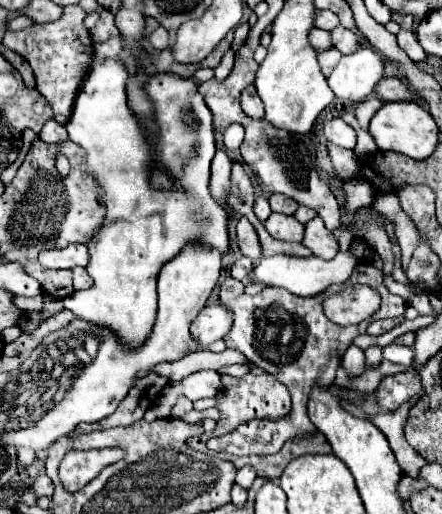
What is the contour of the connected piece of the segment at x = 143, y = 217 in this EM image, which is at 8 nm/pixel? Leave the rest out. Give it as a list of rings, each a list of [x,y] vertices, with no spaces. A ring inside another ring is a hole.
[[[93,57],[91,71],[87,73],[81,91],[75,99],[71,119],[65,123],[69,139],[87,151],[87,167],[93,173],[93,177],[99,181],[107,205],[107,223],[97,231],[97,235],[93,235],[93,239],[87,245],[91,255],[87,267],[91,271],[91,277],[95,279],[95,285],[87,291],[73,291],[69,297],[65,297],[65,307],[73,311],[75,317],[113,331],[113,335],[119,339],[119,343],[125,349],[135,351],[149,339],[157,317],[155,285],[157,285],[159,267],[163,267],[165,261],[173,259],[173,255],[177,255],[177,251],[189,241],[215,245],[225,255],[229,251],[229,235],[227,235],[227,211],[209,193],[209,165],[215,155],[215,131],[213,131],[213,115],[205,105],[201,93],[197,91],[197,83],[193,79],[185,79],[169,73],[153,75],[147,81],[145,91],[149,93],[155,105],[155,117],[161,131],[157,147],[149,147],[145,129],[139,127],[137,117],[133,117],[127,105],[127,93],[125,93],[127,79],[129,73],[125,71],[121,61],[101,63],[97,57]],[[155,153],[173,173],[177,183],[183,183],[185,191],[163,193],[151,189],[149,165],[157,157]]]

